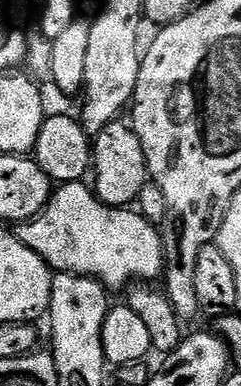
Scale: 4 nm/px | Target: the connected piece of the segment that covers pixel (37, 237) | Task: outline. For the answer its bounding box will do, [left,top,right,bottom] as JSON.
[16,180,164,290]

